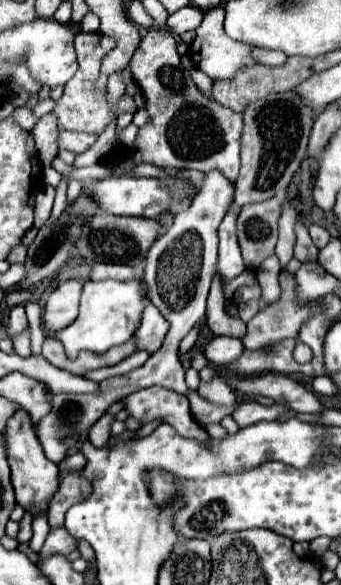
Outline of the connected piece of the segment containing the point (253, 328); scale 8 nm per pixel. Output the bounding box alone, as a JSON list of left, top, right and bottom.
[241,275,317,349]

